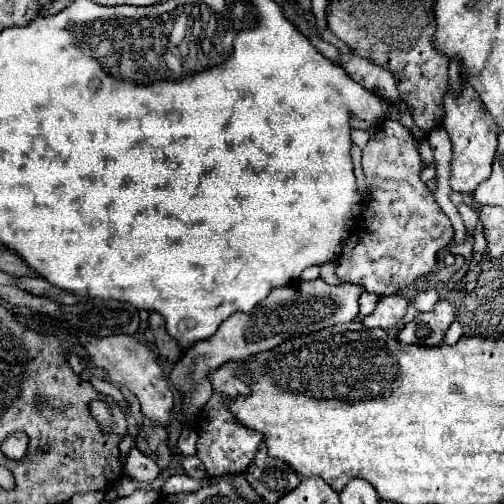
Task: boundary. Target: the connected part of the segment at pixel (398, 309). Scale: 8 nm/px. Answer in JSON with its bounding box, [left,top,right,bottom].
[362,294,408,330]

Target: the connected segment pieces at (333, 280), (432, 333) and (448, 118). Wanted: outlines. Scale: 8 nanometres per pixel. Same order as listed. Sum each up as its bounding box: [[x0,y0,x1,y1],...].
[[320,262,341,286],[400,300,454,346],[442,80,498,194]]

